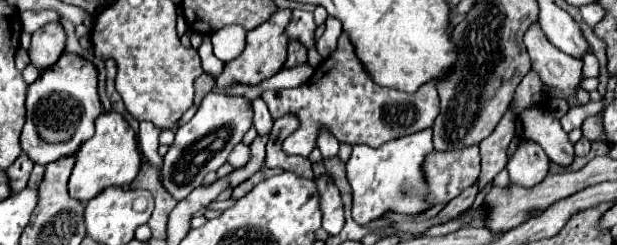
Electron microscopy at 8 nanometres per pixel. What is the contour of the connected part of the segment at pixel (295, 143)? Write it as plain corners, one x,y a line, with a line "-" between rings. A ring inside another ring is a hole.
345,33
339,37
337,49
327,59
321,61
321,65
315,69
308,82
295,89
265,91
261,99
267,103
271,117
277,119
283,115
295,115
299,119
299,127
283,141
283,151
287,155
301,157
309,157
309,153
317,147
317,137
323,127
339,143
347,145
365,143
369,147
381,147
391,139
399,139
429,129
439,113
435,81
425,83
417,93
401,93
395,89
379,87
365,73

